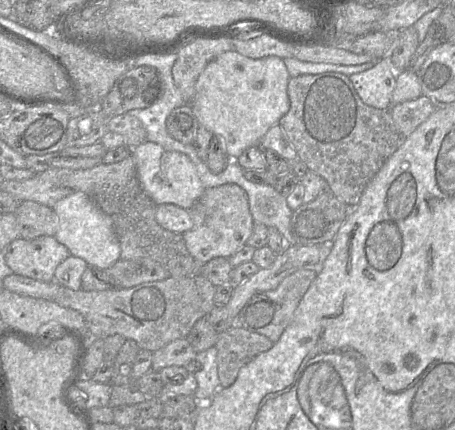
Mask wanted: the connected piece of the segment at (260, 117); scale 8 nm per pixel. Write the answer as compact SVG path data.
M236 50L226 51L211 60L200 74L191 107L199 125L219 140L229 158L237 159L247 148L260 146L267 131L289 111L290 78L280 57L252 59Z

